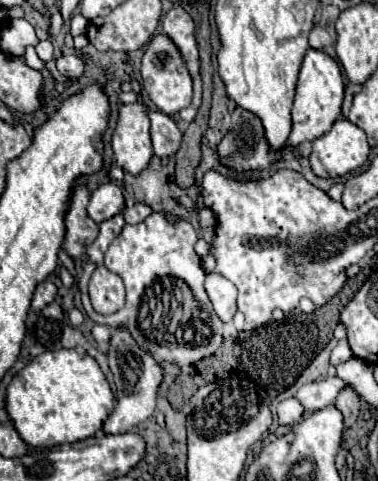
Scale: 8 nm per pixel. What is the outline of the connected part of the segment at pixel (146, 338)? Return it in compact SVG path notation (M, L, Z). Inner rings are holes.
M152 212L140 224L126 226L120 232L120 236L110 244L110 248L104 256L104 266L124 280L126 304L122 310L118 310L116 314L110 314L110 316L102 316L92 308L90 298L88 298L88 280L96 266L92 262L86 262L84 272L78 280L78 288L82 292L82 304L84 304L86 314L96 324L106 324L112 328L128 328L128 332L132 332L132 338L136 340L136 344L140 344L140 348L144 348L146 352L152 352L152 356L156 356L158 360L170 362L178 368L190 366L206 356L212 356L218 350L218 346L222 344L222 320L216 316L216 312L208 300L208 294L204 290L204 270L200 266L200 258L194 252L194 244L198 238L200 238L200 234L190 226L188 220L184 220L182 216L176 216L176 222L170 222L164 212ZM164 276L176 276L176 278L184 280L190 286L194 298L200 302L202 310L206 310L212 316L212 336L208 340L208 346L192 346L192 344L176 342L176 338L164 338L160 292L154 290L154 284L160 282L160 278L164 278Z

